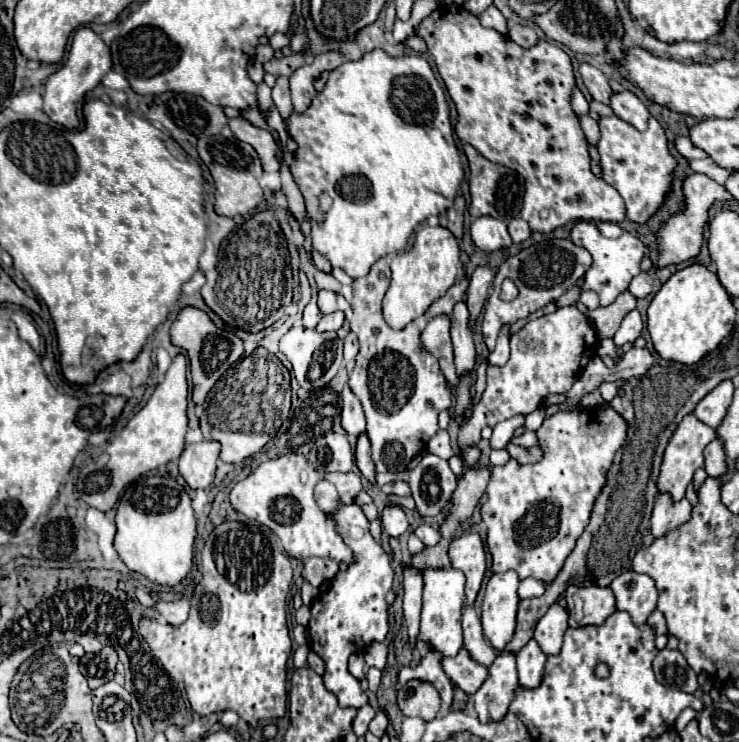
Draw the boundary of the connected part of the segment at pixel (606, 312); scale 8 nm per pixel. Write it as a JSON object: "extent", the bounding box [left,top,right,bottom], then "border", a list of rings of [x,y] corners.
{"extent":[586,291,636,339],"border":[[[624,291],[624,293],[620,293],[620,297],[618,297],[612,305],[608,305],[608,307],[598,307],[598,309],[586,311],[586,313],[588,313],[588,317],[594,321],[594,327],[596,327],[598,335],[612,339],[614,333],[618,331],[622,319],[624,319],[632,309],[636,309],[636,305],[636,297],[632,297],[632,293],[628,293],[628,291]]]}

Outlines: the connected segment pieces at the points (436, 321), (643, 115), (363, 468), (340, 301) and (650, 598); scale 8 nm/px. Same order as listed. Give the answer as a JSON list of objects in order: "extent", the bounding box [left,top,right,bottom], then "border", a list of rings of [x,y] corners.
[{"extent":[422,315,458,395],"border":[[[450,315],[432,317],[426,329],[422,331],[422,343],[440,361],[448,387],[452,389],[452,395],[456,395],[458,375],[454,369],[454,353],[452,353],[452,343],[450,343]]]},{"extent":[610,91,650,131],"border":[[[630,91],[614,93],[610,97],[610,107],[616,113],[616,117],[620,117],[626,123],[630,123],[638,131],[646,129],[646,121],[650,117],[650,113],[648,113],[644,103],[634,93],[630,93]]]},{"extent":[356,433,376,485],"border":[[[362,433],[358,437],[358,445],[356,445],[356,465],[360,469],[360,473],[372,483],[376,485],[376,471],[374,471],[374,463],[370,459],[370,441],[366,437],[366,433]]]},{"extent":[318,289,350,313],"border":[[[322,289],[322,291],[318,293],[318,307],[320,307],[322,313],[332,313],[332,311],[336,310],[345,312],[350,308],[350,304],[342,295]]]},{"extent":[612,573,656,625],"border":[[[622,573],[612,581],[612,591],[616,595],[616,605],[626,611],[636,625],[644,625],[648,615],[656,609],[656,585],[648,575],[642,573]]]}]

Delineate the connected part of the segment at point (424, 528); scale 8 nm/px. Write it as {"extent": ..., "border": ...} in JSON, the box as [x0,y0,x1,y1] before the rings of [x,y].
{"extent":[414,525,440,547],"border":[[[420,525],[414,533],[424,541],[426,547],[434,547],[440,541],[440,533],[436,529],[432,529],[430,525]]]}

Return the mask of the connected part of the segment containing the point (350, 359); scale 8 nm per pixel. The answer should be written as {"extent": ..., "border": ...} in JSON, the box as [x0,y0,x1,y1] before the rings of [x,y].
{"extent":[343,331,358,371],"border":[[[348,331],[348,335],[343,340],[343,359],[348,371],[354,369],[356,355],[358,355],[358,339],[356,339],[356,333],[354,331]]]}

